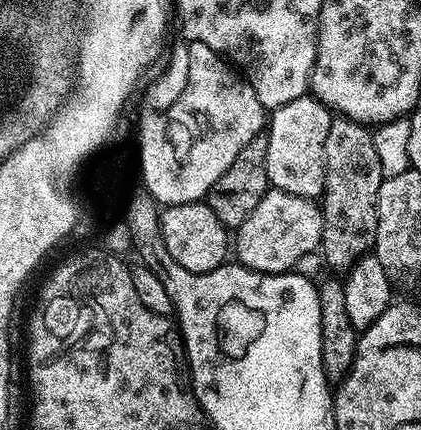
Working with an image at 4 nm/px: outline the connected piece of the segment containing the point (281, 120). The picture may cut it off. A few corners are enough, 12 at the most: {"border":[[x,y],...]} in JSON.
{"border":[[291,99],[267,121],[267,179],[320,198],[334,114]]}

